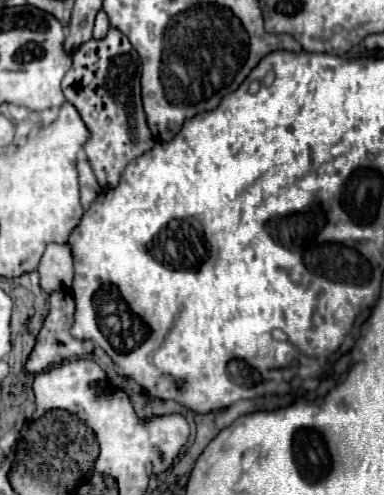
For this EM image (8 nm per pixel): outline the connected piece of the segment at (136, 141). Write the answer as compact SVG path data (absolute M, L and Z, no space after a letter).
M110 27L104 39L90 39L74 51L72 67L62 79L64 97L78 109L90 131L84 153L104 189L116 187L124 167L154 147L140 101L140 71L140 57L126 35Z

